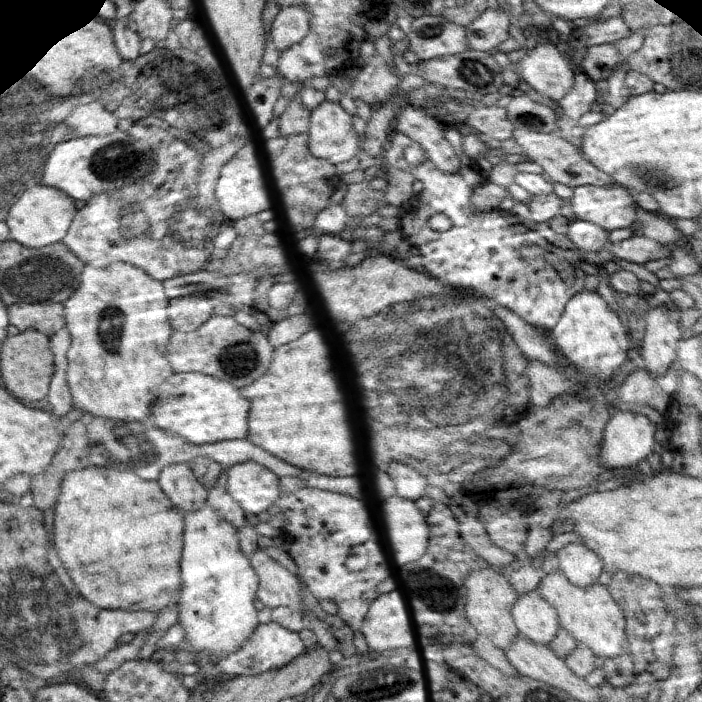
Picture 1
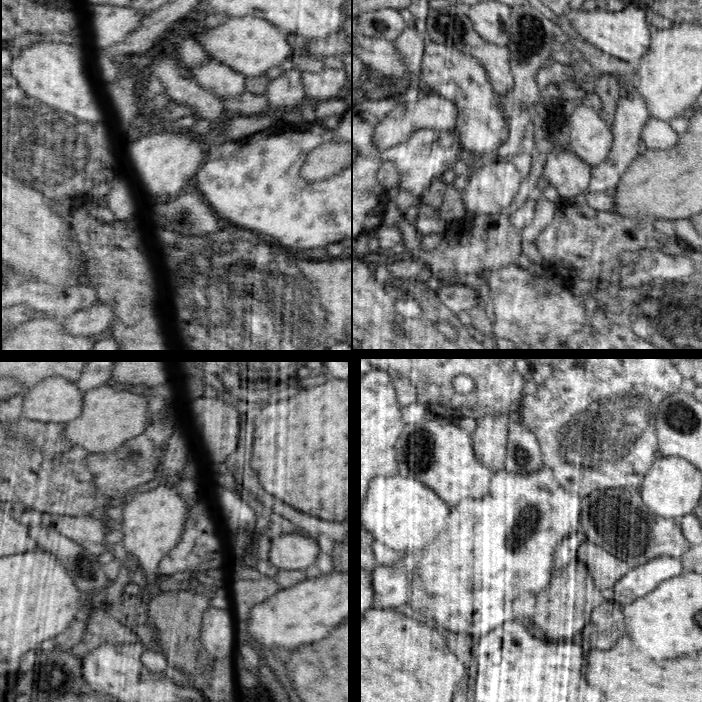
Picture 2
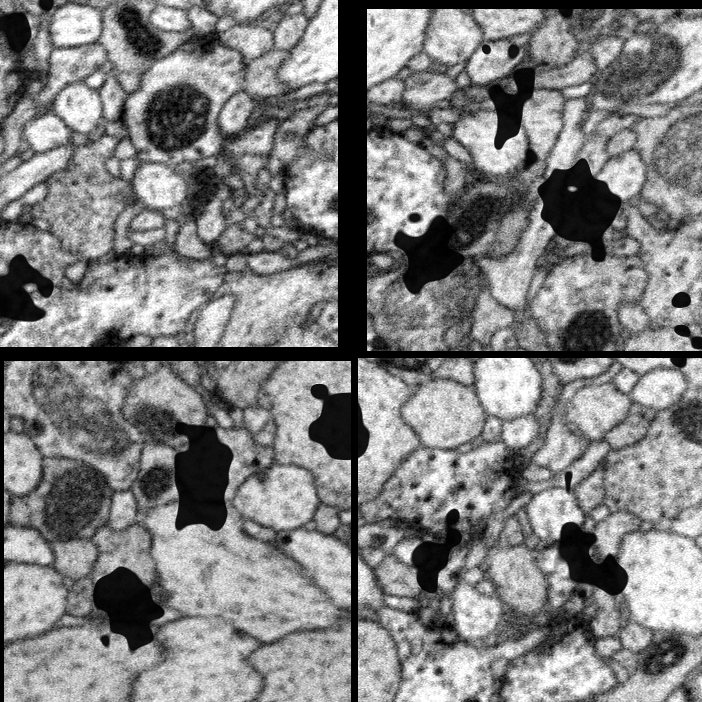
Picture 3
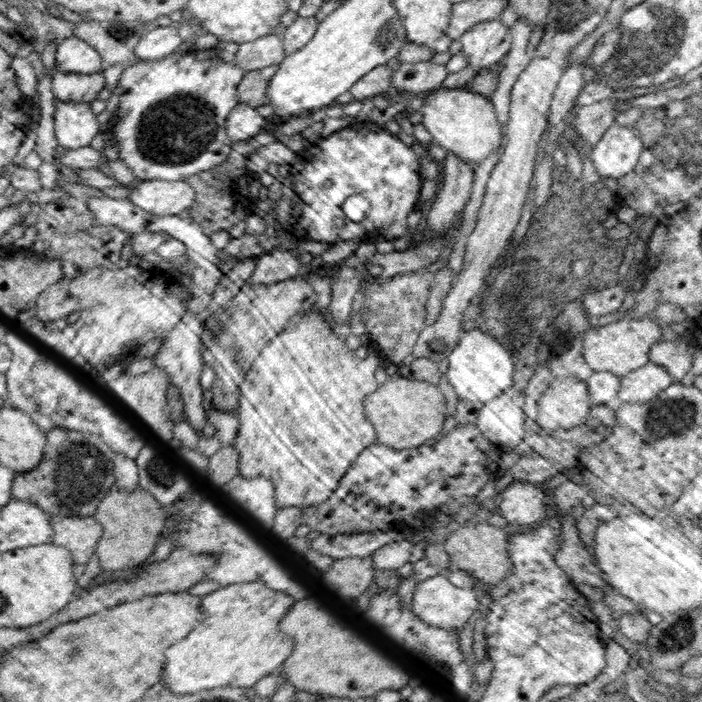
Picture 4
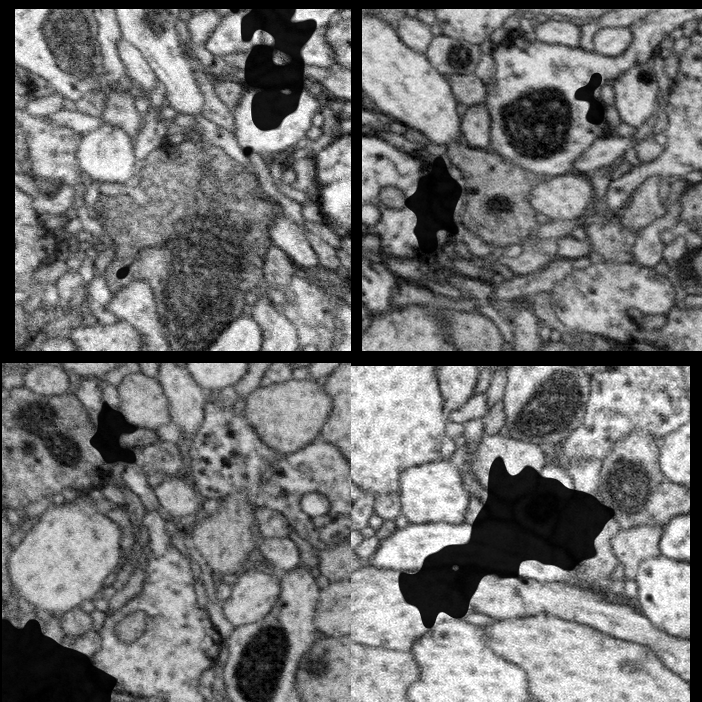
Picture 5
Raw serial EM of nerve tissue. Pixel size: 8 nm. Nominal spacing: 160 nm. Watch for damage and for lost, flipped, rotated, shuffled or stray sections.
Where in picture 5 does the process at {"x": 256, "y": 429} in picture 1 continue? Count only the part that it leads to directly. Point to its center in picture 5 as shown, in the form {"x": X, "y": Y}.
{"x": 380, "y": 411}

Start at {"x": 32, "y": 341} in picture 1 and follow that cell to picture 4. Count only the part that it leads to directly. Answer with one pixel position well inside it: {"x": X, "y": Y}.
{"x": 133, "y": 522}

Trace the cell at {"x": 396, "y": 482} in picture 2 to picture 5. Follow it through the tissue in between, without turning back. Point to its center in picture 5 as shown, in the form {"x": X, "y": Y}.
{"x": 432, "y": 493}

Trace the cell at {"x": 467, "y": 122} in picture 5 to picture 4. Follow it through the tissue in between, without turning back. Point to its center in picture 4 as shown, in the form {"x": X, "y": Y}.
{"x": 244, "y": 123}

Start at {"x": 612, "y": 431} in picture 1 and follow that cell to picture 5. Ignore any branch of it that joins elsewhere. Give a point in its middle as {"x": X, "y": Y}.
{"x": 106, "y": 154}

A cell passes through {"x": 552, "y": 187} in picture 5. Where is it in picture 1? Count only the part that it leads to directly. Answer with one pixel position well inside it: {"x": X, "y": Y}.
{"x": 332, "y": 137}

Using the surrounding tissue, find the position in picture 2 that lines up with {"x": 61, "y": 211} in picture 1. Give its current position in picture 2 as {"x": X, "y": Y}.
{"x": 657, "y": 474}

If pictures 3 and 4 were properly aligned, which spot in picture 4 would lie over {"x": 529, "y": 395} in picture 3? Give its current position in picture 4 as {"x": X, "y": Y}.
{"x": 508, "y": 396}

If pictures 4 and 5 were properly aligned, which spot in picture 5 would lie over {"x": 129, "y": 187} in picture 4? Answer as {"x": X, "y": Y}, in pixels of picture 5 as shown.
{"x": 579, "y": 182}

